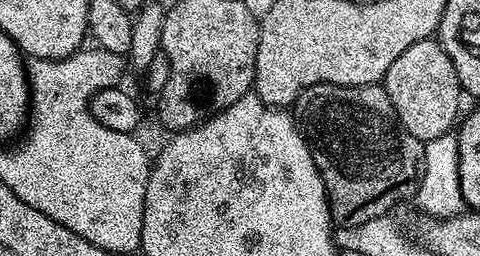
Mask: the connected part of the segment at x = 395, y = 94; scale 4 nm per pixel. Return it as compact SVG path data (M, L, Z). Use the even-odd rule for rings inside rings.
M440 40L411 43L411 47L407 47L407 51L403 51L395 63L391 63L386 74L389 76L389 86L385 88L387 95L401 120L401 126L415 135L415 139L426 143L446 136L454 128L463 90L455 75L455 67L447 51L443 51Z

